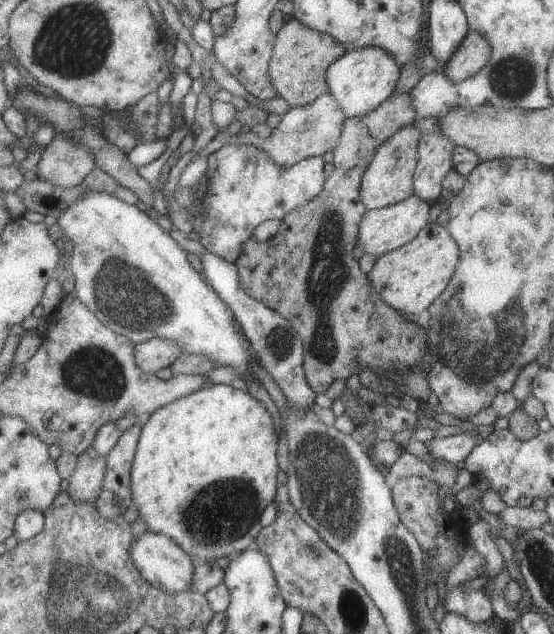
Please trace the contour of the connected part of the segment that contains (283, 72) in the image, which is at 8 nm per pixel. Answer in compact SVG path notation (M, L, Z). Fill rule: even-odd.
M287 18L277 32L272 56L272 80L277 95L292 107L303 107L329 92L327 68L345 52L344 45L330 35L304 26L298 19Z

